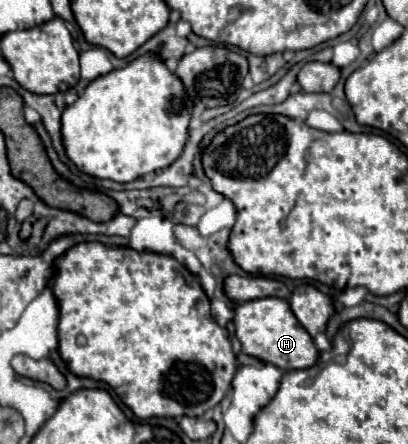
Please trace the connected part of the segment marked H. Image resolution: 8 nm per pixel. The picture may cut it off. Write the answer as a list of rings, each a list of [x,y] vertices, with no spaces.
[[[256,298],[242,302],[234,308],[234,334],[242,344],[242,352],[264,362],[270,362],[282,370],[310,368],[318,360],[318,350],[310,334],[294,318],[290,304],[280,298]]]

